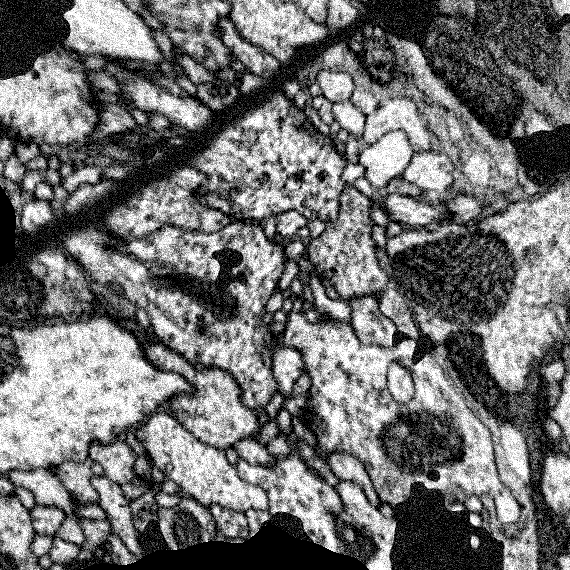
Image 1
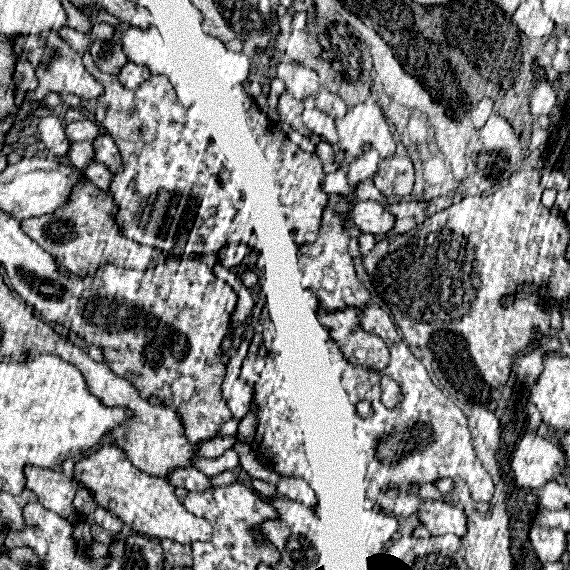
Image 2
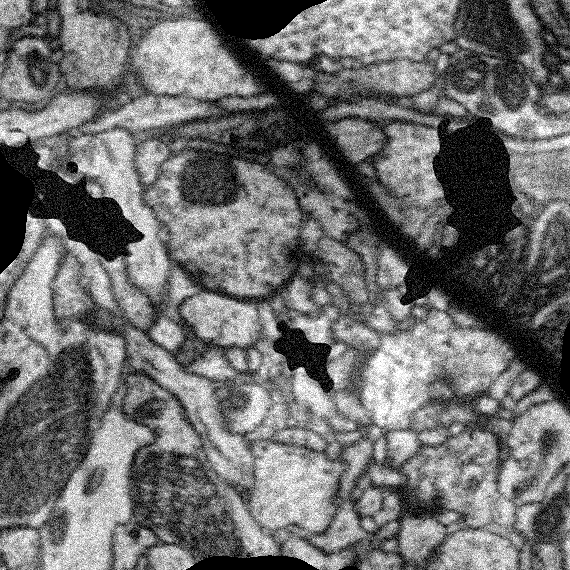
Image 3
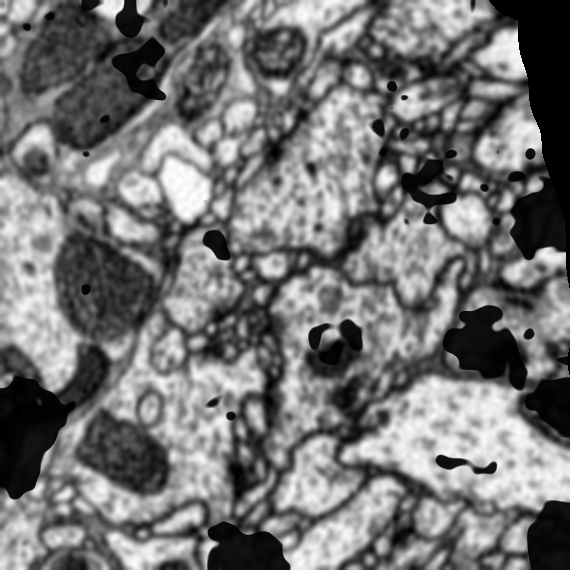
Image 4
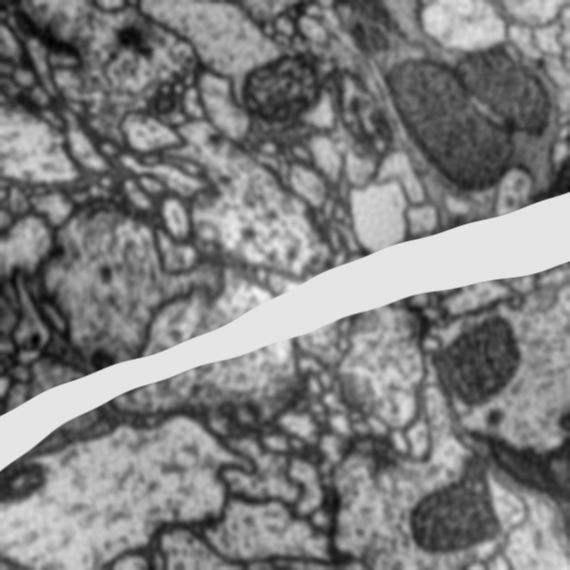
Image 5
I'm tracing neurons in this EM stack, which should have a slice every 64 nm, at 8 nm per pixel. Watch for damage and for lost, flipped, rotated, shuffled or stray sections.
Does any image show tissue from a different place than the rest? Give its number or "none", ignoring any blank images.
3

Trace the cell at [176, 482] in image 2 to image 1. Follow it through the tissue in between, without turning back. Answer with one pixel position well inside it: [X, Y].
[253, 451]

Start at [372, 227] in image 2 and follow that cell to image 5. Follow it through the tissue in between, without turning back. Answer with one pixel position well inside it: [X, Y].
[475, 292]

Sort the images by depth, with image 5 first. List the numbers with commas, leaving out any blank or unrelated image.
5, 4, 1, 2

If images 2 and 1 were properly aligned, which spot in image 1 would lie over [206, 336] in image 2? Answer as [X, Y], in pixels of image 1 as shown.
[253, 302]

